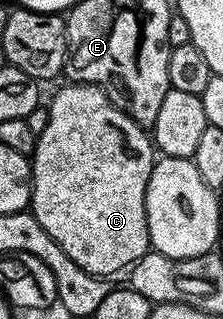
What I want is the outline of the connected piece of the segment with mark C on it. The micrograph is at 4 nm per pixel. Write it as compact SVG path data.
M64 83L64 86L53 95L52 102L47 102L46 108L48 111L46 127L37 136L36 151L30 157L32 166L30 212L32 216L38 219L38 223L46 231L46 235L50 235L50 239L54 239L54 243L58 243L58 247L62 247L62 251L66 251L66 255L70 255L70 259L74 259L74 263L78 263L78 267L82 267L87 273L93 273L95 277L111 278L111 273L116 273L119 269L124 268L124 270L127 270L135 265L150 249L148 220L146 219L146 187L154 164L154 156L152 157L154 142L146 132L145 126L140 125L134 119L130 119L130 115L126 115L118 107L114 107L114 103L110 103L110 99L104 94L104 90L99 89L96 85Z

